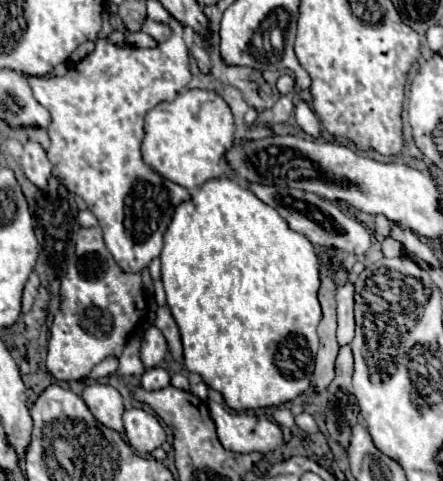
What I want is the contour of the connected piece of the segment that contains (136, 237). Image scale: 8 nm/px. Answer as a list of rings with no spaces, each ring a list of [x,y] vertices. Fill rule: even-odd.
[[[170,18],[170,28],[172,36],[166,42],[158,44],[154,50],[132,46],[120,48],[110,44],[108,40],[98,40],[94,52],[72,66],[66,76],[28,78],[36,100],[52,116],[52,124],[48,126],[48,136],[52,142],[48,148],[48,160],[54,166],[52,170],[70,192],[80,194],[88,210],[96,216],[98,226],[104,232],[104,244],[124,272],[142,272],[144,268],[148,268],[152,258],[160,256],[162,234],[172,220],[172,210],[176,204],[188,198],[188,190],[148,170],[140,154],[140,142],[144,136],[144,114],[152,106],[176,98],[176,94],[182,92],[184,86],[190,82],[190,54],[182,38],[182,26],[174,18]]]

